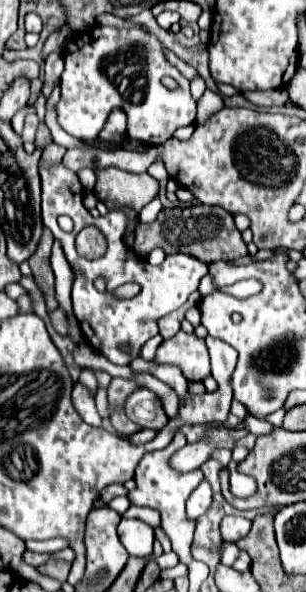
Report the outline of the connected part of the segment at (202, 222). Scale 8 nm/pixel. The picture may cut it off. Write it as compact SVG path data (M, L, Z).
M197 204L197 206L189 206L189 208L169 208L169 210L161 210L157 220L153 224L149 224L149 228L145 228L143 224L137 226L135 232L135 244L133 250L137 254L149 254L155 246L163 248L165 254L189 254L195 256L197 260L211 264L217 260L237 260L241 256L247 256L247 246L241 238L241 232L235 228L233 222L233 214L223 210L221 206L205 206L205 204Z

